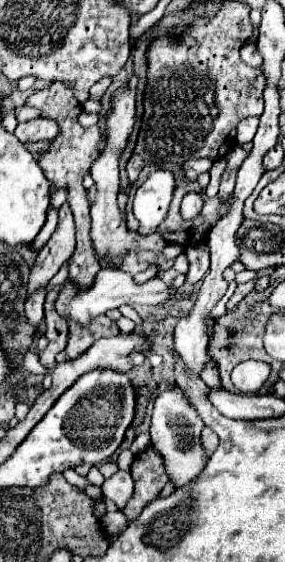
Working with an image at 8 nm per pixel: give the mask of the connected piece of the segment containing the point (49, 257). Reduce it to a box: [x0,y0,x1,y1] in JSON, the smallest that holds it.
[27,204,75,296]

